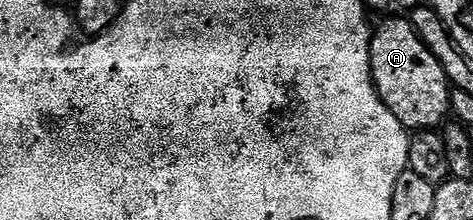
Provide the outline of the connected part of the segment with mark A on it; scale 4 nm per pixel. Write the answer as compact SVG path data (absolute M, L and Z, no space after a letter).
M391 18L374 31L371 40L371 81L385 108L397 116L408 131L434 130L448 121L452 85L440 55L406 18Z

